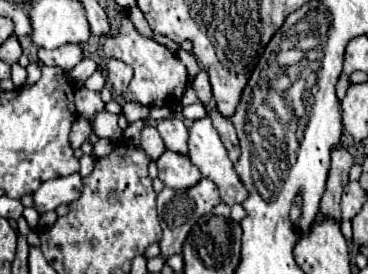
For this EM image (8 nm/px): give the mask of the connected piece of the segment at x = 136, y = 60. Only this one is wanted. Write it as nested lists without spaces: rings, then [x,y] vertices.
[[[123,18],[123,24],[121,24],[115,40],[111,40],[111,36],[105,38],[103,52],[109,58],[123,60],[125,64],[133,66],[133,70],[135,70],[133,80],[121,94],[121,98],[125,102],[137,102],[137,104],[145,104],[145,106],[169,106],[169,108],[175,108],[181,102],[187,82],[189,82],[187,68],[163,44],[159,44],[155,40],[147,40],[141,34],[137,34],[127,18]]]

